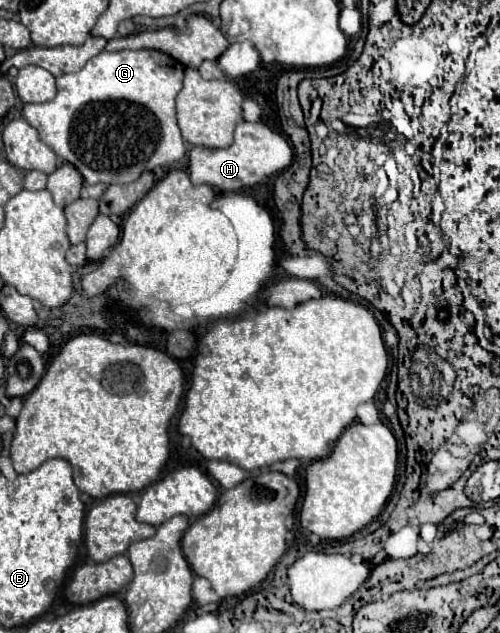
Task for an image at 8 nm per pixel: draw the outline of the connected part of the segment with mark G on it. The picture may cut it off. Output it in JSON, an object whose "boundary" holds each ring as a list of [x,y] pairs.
{"boundary":[[[120,50],[120,52],[100,52],[98,56],[94,56],[80,72],[74,72],[74,74],[64,74],[60,78],[56,78],[56,88],[58,88],[58,94],[54,100],[50,102],[44,102],[44,104],[24,104],[24,112],[22,116],[28,120],[30,126],[34,126],[40,134],[40,140],[50,146],[60,158],[64,158],[66,162],[74,164],[78,168],[78,172],[84,176],[86,184],[126,184],[126,182],[134,182],[142,172],[146,170],[154,170],[156,166],[166,166],[166,164],[172,164],[172,162],[178,162],[184,154],[186,154],[186,146],[184,146],[184,140],[182,140],[182,134],[180,134],[180,128],[176,124],[176,94],[180,92],[182,88],[182,78],[184,78],[184,66],[178,64],[176,60],[172,60],[170,56],[166,56],[164,52],[160,50]]]}

